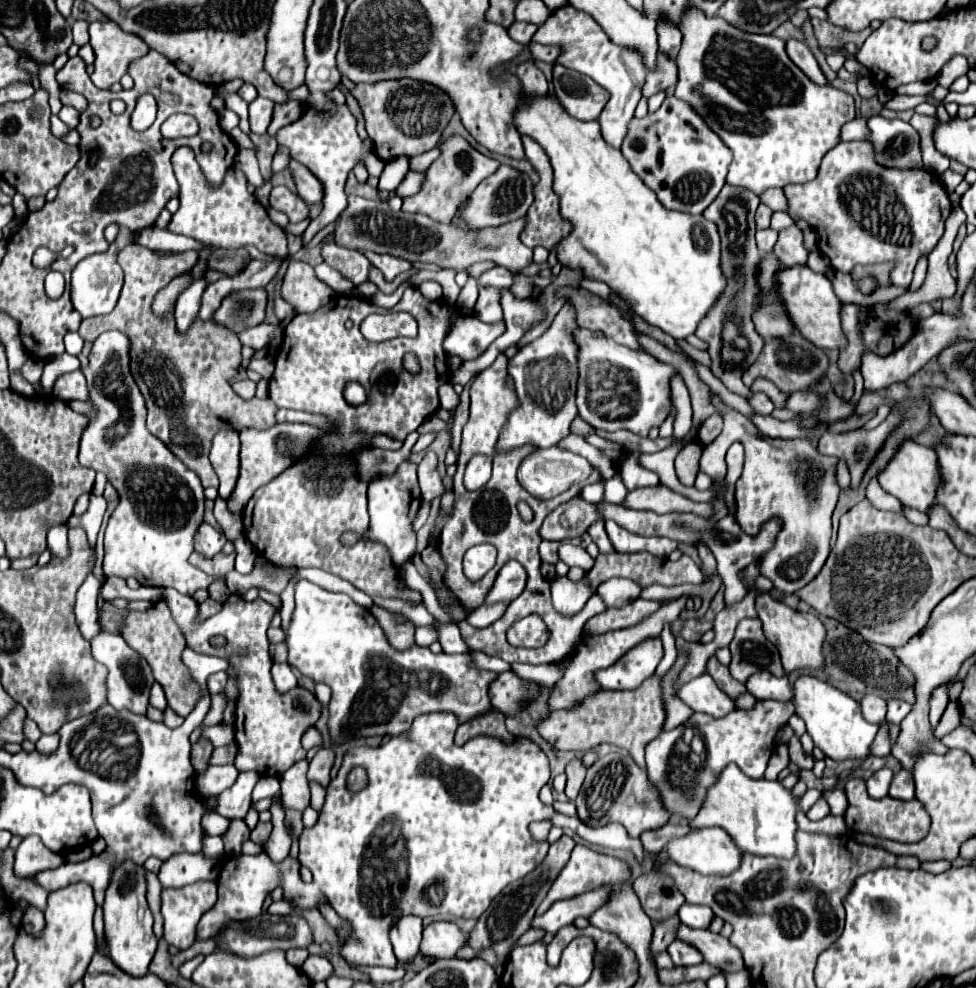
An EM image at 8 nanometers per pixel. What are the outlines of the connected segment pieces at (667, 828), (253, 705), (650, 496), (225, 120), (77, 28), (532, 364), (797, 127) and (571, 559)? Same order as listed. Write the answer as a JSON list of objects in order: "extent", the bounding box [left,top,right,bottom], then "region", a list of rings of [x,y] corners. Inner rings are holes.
[{"extent":[640,823,694,853],"region":[[[666,823],[664,827],[660,827],[660,829],[656,829],[656,831],[646,831],[646,835],[642,835],[640,841],[642,841],[642,845],[644,845],[646,851],[650,851],[650,853],[660,853],[660,851],[666,849],[668,841],[672,841],[672,839],[676,839],[676,837],[684,837],[684,835],[688,835],[690,831],[694,831],[694,829],[692,829],[688,823],[684,823],[684,825]]]},{"extent":[186,595,320,777],"region":[[[230,595],[222,609],[206,619],[206,623],[200,623],[200,629],[188,629],[186,641],[190,647],[196,647],[196,651],[206,655],[216,655],[228,659],[228,677],[236,681],[238,687],[238,709],[236,709],[236,743],[238,743],[238,755],[236,755],[236,767],[238,771],[256,771],[260,775],[272,775],[278,777],[286,769],[290,769],[296,761],[306,757],[304,747],[300,745],[302,733],[312,727],[320,717],[320,703],[314,697],[312,691],[308,691],[308,707],[304,707],[304,691],[300,687],[292,689],[286,695],[280,695],[274,689],[270,667],[270,643],[266,637],[266,631],[270,627],[270,619],[274,615],[274,607],[268,605],[262,599],[246,601],[240,595]],[[222,635],[226,637],[228,645],[224,649],[216,649],[210,645],[210,637]]]},{"extent":[624,485,712,518],"region":[[[664,485],[634,489],[628,493],[624,505],[630,509],[648,509],[654,513],[690,512],[705,518],[712,515],[709,503],[690,501]]]},{"extent":[218,109,239,133],"region":[[[222,109],[218,115],[220,115],[220,127],[226,133],[230,133],[233,128],[239,125],[239,116],[234,111],[230,111],[230,109]]]},{"extent":[72,21,88,45],"region":[[[74,21],[72,23],[72,33],[74,33],[74,43],[76,45],[86,45],[88,43],[88,23],[86,21]]]},{"extent":[496,307,578,453],"region":[[[562,307],[552,325],[536,341],[518,349],[508,361],[508,373],[514,379],[518,407],[510,411],[496,449],[498,453],[512,451],[522,445],[550,447],[570,435],[570,425],[578,417],[576,409],[576,381],[578,381],[578,345],[574,341],[576,321],[572,307]]]},{"extent":[674,7,854,195],"region":[[[696,7],[684,15],[680,29],[684,41],[676,59],[678,83],[674,95],[676,99],[686,101],[724,141],[724,145],[732,149],[734,159],[726,183],[762,195],[772,187],[814,181],[822,157],[840,141],[840,127],[854,119],[854,99],[832,85],[822,87],[812,83],[788,59],[788,55],[784,55],[784,41],[774,35],[740,31],[716,15],[706,19],[706,15]]]},{"extent":[558,543,594,571],"region":[[[560,543],[558,547],[558,557],[560,561],[564,561],[566,565],[578,565],[582,567],[584,571],[590,571],[592,569],[592,563],[594,559],[586,553],[584,547],[578,547],[578,545],[572,545],[572,543]]]}]

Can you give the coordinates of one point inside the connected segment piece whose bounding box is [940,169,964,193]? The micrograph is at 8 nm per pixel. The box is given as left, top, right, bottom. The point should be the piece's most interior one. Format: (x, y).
(950, 179)

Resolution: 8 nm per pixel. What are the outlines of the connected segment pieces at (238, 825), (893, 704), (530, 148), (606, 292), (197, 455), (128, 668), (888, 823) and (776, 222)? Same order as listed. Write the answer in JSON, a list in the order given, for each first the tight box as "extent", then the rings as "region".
[{"extent":[222,819,250,857],"region":[[[240,819],[238,821],[232,821],[230,829],[222,835],[222,839],[224,839],[224,845],[226,845],[226,849],[224,849],[226,855],[232,855],[232,857],[242,855],[242,843],[246,839],[250,839],[250,829]]]},{"extent":[886,699,912,725],"region":[[[892,699],[892,701],[888,701],[888,715],[886,715],[886,719],[888,719],[890,723],[896,723],[896,725],[898,725],[910,711],[912,711],[912,705],[910,705],[910,703]]]},{"extent":[520,135,572,249],"region":[[[522,135],[522,143],[524,143],[524,149],[526,149],[526,157],[528,161],[538,169],[540,173],[540,181],[536,183],[534,187],[534,203],[526,215],[528,219],[528,227],[524,229],[524,235],[520,237],[522,243],[526,247],[536,247],[536,245],[542,245],[546,249],[552,249],[554,243],[558,243],[560,239],[564,239],[566,235],[570,235],[572,231],[572,223],[568,219],[564,219],[560,215],[560,197],[554,193],[554,187],[552,187],[552,179],[554,179],[554,173],[552,173],[552,165],[550,165],[550,159],[546,155],[546,151],[540,147],[538,141],[534,141],[532,137],[528,135]]]},{"extent":[581,277,613,305],"region":[[[581,277],[581,286],[588,289],[591,293],[595,295],[600,295],[602,299],[606,299],[610,305],[613,305],[610,301],[610,288],[604,282],[590,280],[585,277]]]},{"extent":[80,241,282,487],"region":[[[136,241],[128,243],[122,251],[116,255],[118,265],[124,271],[124,287],[122,295],[118,299],[118,305],[108,315],[98,315],[90,319],[82,319],[80,323],[80,335],[82,339],[96,339],[100,333],[108,329],[120,329],[132,337],[132,355],[130,355],[130,367],[132,375],[146,397],[148,411],[150,411],[150,431],[162,439],[176,455],[180,455],[180,441],[194,441],[184,453],[182,461],[192,467],[202,487],[218,487],[218,475],[214,473],[208,451],[210,451],[210,439],[220,427],[232,427],[234,431],[240,431],[242,427],[270,427],[276,413],[276,403],[272,399],[252,399],[242,401],[230,387],[230,379],[236,375],[236,367],[240,365],[240,341],[232,331],[226,331],[226,327],[212,323],[216,309],[220,303],[236,291],[246,289],[258,289],[266,287],[270,279],[276,277],[282,259],[276,261],[250,261],[246,271],[234,275],[234,277],[222,277],[216,283],[210,283],[202,297],[200,307],[200,319],[192,325],[192,331],[188,335],[176,335],[174,319],[168,319],[168,323],[160,323],[156,315],[152,315],[150,303],[172,277],[192,267],[198,259],[196,251],[170,251],[168,255],[160,255]]]},{"extent":[92,631,156,715],"region":[[[102,631],[102,635],[92,641],[92,655],[108,667],[108,703],[116,711],[126,709],[136,715],[146,715],[150,707],[150,689],[156,683],[146,659],[140,659],[140,655],[128,647],[124,639],[120,639],[120,635],[112,635],[108,631]]]},{"extent":[844,779,930,843],"region":[[[850,779],[846,783],[844,791],[848,795],[848,811],[846,811],[844,819],[846,819],[846,825],[850,829],[854,827],[852,831],[870,833],[870,835],[900,841],[900,843],[916,843],[916,841],[924,839],[928,835],[930,819],[928,819],[928,813],[920,807],[920,801],[916,798],[912,801],[894,799],[889,795],[882,799],[871,798],[866,793],[864,779]]]},{"extent":[772,211,794,231],"region":[[[778,211],[778,213],[774,213],[772,215],[772,229],[774,231],[782,231],[782,229],[786,229],[786,227],[792,227],[794,225],[794,221],[792,221],[792,217],[788,215],[788,213],[782,213],[782,211]]]}]

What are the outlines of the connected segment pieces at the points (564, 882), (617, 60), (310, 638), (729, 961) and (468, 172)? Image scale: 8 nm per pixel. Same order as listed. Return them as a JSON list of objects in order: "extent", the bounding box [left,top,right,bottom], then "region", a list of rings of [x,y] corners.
[{"extent":[536,845,630,913],"region":[[[576,845],[574,851],[572,851],[572,857],[570,861],[566,863],[566,867],[560,871],[560,875],[554,879],[548,895],[544,897],[544,901],[540,903],[538,911],[536,913],[544,913],[554,901],[558,899],[568,899],[568,897],[574,897],[574,895],[580,895],[588,889],[598,889],[600,885],[608,885],[608,883],[616,883],[616,881],[628,881],[630,879],[630,871],[628,871],[628,865],[616,857],[608,857],[608,855],[602,855],[602,853],[596,853],[584,845]]]},{"extent":[532,5,646,149],"region":[[[564,5],[558,11],[554,11],[548,17],[548,21],[534,33],[532,41],[542,45],[560,45],[564,51],[556,63],[592,77],[600,87],[604,87],[610,93],[610,101],[602,109],[598,123],[602,127],[604,141],[614,149],[620,149],[628,133],[628,125],[634,117],[634,109],[640,101],[640,83],[644,83],[646,75],[644,67],[640,67],[640,57],[632,55],[632,51],[616,47],[588,13],[576,11],[572,5]]]},{"extent":[286,579,498,745],"region":[[[298,579],[294,591],[296,607],[292,613],[290,627],[286,631],[288,663],[294,665],[302,675],[308,675],[314,681],[322,681],[332,689],[332,699],[328,705],[328,733],[332,745],[344,745],[352,737],[366,735],[406,735],[416,717],[432,711],[450,711],[458,717],[458,723],[468,723],[480,715],[494,711],[494,705],[490,701],[490,683],[496,681],[498,673],[474,667],[472,657],[468,653],[434,655],[430,649],[418,645],[408,651],[396,651],[388,645],[384,631],[374,619],[374,615],[368,609],[356,605],[346,593],[330,593],[306,579]]]},{"extent":[676,923,744,971],"region":[[[680,923],[676,929],[676,941],[686,941],[692,947],[696,945],[702,951],[706,963],[716,965],[724,971],[744,969],[740,951],[736,951],[736,947],[732,947],[726,937],[720,937],[708,929],[690,929]]]},{"extent":[402,137,500,223],"region":[[[450,137],[448,141],[444,141],[440,151],[442,151],[442,155],[428,169],[422,191],[416,193],[414,197],[404,197],[402,211],[422,213],[422,215],[428,215],[430,219],[436,219],[438,223],[448,223],[452,219],[452,213],[460,205],[460,201],[466,195],[470,195],[478,187],[478,183],[482,183],[486,177],[490,177],[500,167],[500,163],[496,159],[490,159],[490,157],[478,153],[462,137]]]}]

